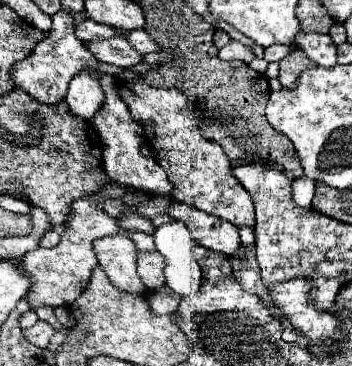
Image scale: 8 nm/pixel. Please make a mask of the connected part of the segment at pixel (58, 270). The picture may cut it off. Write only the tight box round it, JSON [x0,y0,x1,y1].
[19,184,125,310]

